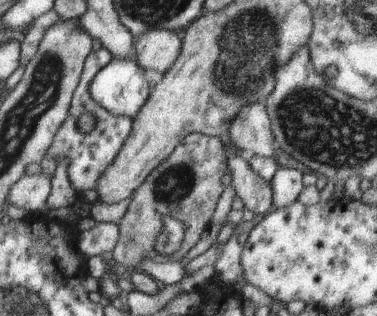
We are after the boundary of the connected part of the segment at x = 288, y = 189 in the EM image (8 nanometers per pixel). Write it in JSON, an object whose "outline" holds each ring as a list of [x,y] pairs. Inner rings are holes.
{"outline":[[[280,168],[271,186],[275,208],[288,208],[303,193],[303,172],[297,168]]]}

